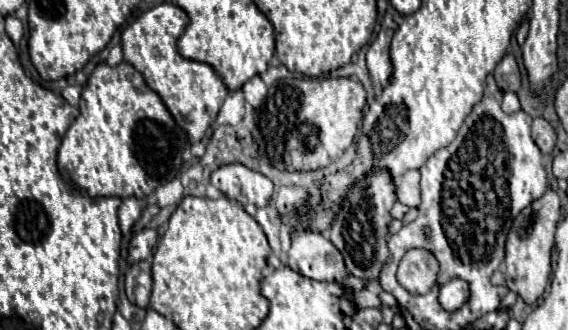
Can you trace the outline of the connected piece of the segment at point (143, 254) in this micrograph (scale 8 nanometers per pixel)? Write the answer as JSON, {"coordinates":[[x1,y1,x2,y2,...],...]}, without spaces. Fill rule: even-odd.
{"coordinates":[[142,230,138,232,128,246,128,264,146,260,152,254,152,246,156,242,156,230]]}

